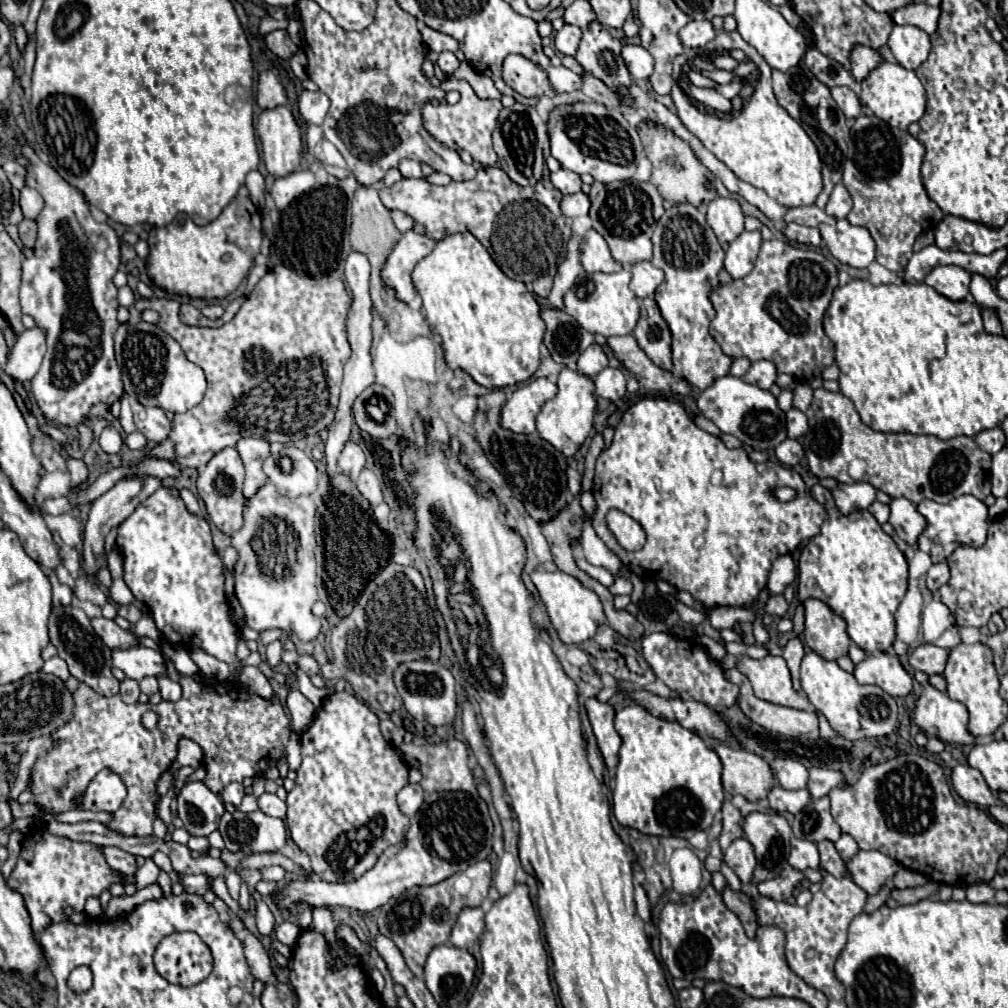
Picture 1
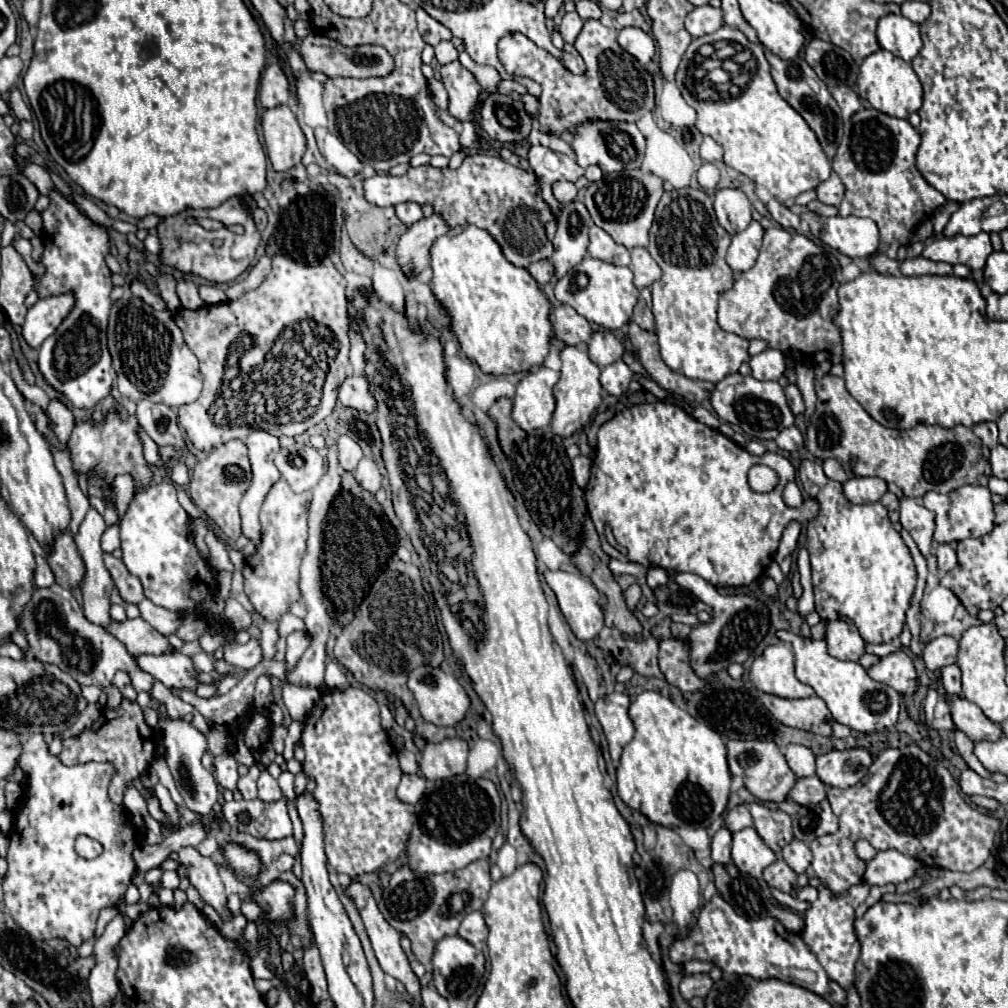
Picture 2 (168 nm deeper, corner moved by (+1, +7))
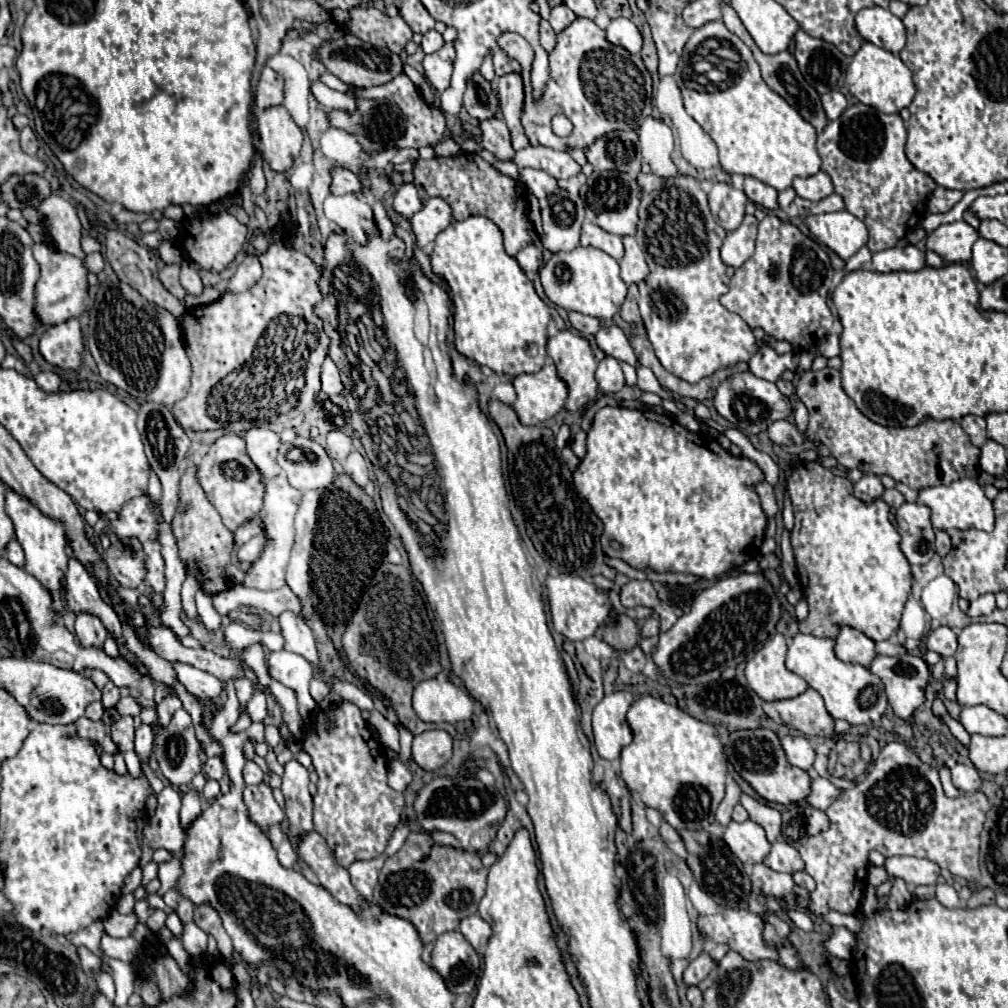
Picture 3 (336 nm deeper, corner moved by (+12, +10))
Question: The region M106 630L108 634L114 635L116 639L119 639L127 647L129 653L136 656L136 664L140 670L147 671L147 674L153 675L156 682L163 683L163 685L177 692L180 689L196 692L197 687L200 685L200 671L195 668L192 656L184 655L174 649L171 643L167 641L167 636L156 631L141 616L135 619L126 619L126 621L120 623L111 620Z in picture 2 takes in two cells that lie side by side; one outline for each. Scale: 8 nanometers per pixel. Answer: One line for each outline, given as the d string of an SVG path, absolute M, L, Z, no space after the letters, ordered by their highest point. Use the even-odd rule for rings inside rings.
M141 616L135 619L126 619L126 621L120 623L111 620L106 630L108 634L119 639L127 647L129 653L134 656L164 655L176 651L167 641L167 636L156 631Z
M178 650L164 655L139 655L136 656L136 664L140 670L153 675L156 682L177 692L180 689L196 692L200 685L200 671L195 668L192 656Z

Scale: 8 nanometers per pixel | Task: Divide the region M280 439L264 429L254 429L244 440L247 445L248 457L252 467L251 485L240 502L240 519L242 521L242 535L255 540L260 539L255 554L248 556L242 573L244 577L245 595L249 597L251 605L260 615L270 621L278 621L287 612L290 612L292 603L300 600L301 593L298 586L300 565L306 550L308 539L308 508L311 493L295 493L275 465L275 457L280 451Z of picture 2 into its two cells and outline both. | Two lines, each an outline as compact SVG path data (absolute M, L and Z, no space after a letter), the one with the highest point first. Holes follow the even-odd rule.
M254 429L244 440L245 445L247 445L248 457L252 467L252 478L248 491L241 498L239 510L242 521L242 535L245 535L245 537L251 540L259 540L260 536L262 536L263 528L259 519L261 506L271 487L282 478L282 474L274 462L277 452L281 448L279 440L278 437L268 431L264 431L264 429Z
M280 478L268 495L260 509L260 523L263 528L260 544L255 554L248 556L242 573L244 577L245 595L260 615L270 621L278 621L290 612L292 603L300 600L298 586L300 565L306 550L308 539L308 508L311 493L295 493L285 478Z

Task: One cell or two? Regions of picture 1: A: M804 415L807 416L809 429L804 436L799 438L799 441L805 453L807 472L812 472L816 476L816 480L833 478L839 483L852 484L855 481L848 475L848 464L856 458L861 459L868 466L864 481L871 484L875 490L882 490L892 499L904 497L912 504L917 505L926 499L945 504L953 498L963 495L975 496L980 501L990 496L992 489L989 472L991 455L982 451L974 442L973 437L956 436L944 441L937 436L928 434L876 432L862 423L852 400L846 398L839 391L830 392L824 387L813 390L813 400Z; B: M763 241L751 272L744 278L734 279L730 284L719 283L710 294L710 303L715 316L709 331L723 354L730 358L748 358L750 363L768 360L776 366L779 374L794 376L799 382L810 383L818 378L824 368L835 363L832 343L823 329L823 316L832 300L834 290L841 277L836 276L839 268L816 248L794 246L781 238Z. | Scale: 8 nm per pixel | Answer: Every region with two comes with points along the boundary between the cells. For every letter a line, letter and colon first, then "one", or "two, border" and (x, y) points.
A: one
B: one

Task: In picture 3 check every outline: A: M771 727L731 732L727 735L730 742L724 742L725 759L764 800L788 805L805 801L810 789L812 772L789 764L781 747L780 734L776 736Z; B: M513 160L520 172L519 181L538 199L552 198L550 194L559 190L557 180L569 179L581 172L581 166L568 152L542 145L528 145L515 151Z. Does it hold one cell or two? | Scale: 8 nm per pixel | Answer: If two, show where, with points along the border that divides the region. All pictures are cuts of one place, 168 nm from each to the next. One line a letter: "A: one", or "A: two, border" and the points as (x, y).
A: one
B: two, border (519, 169), (525, 166), (540, 169), (546, 171), (556, 180)

